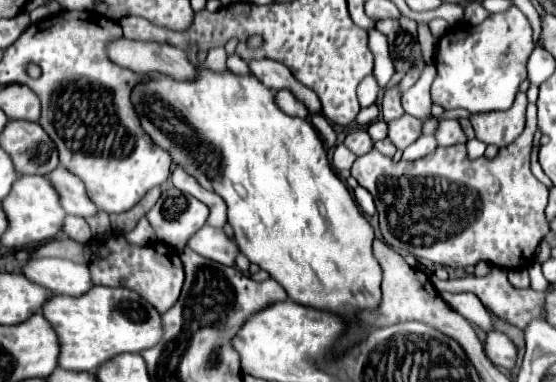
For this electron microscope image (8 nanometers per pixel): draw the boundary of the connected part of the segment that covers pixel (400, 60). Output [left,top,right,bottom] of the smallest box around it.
[375,18,421,72]

